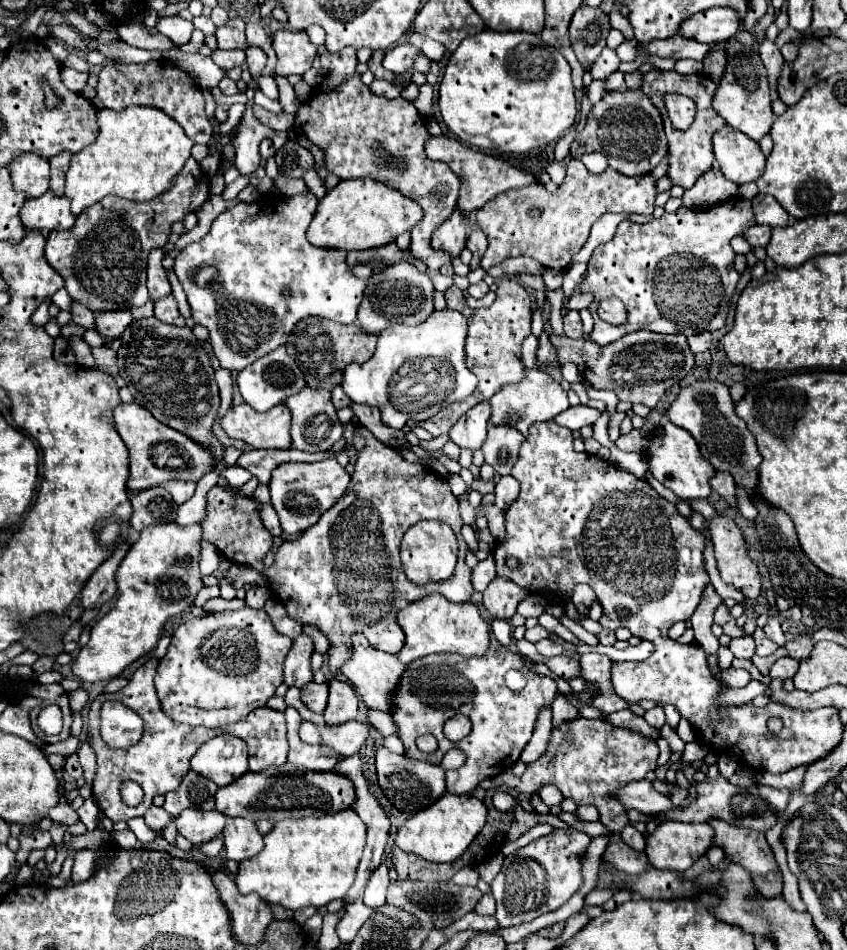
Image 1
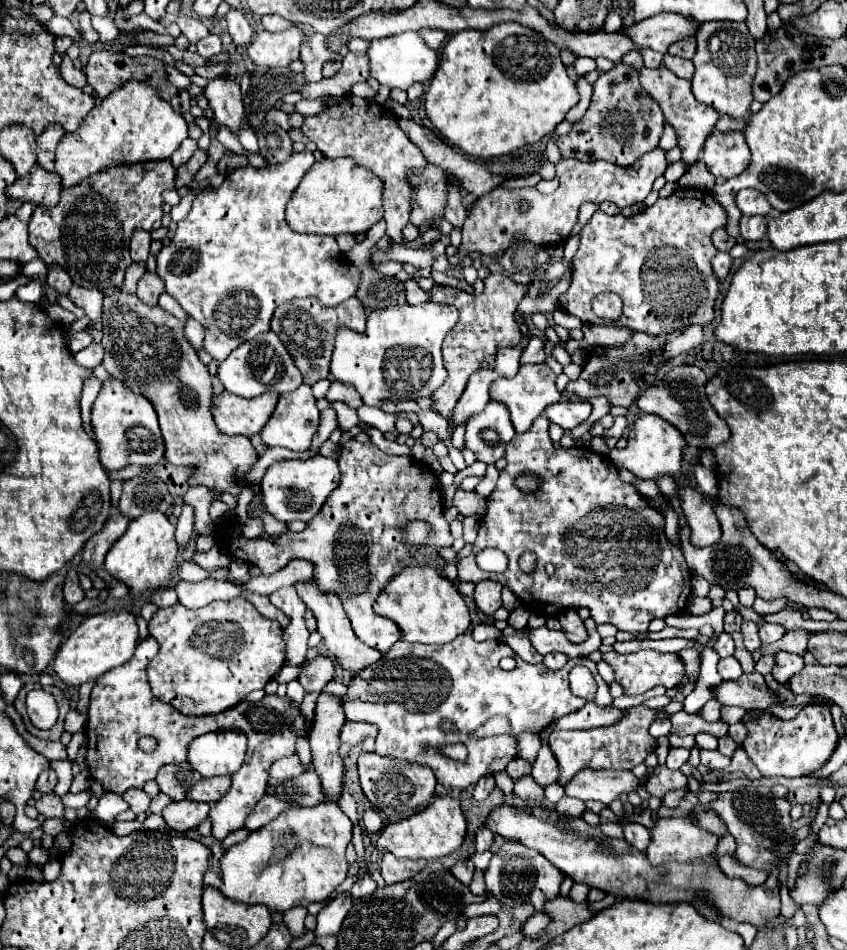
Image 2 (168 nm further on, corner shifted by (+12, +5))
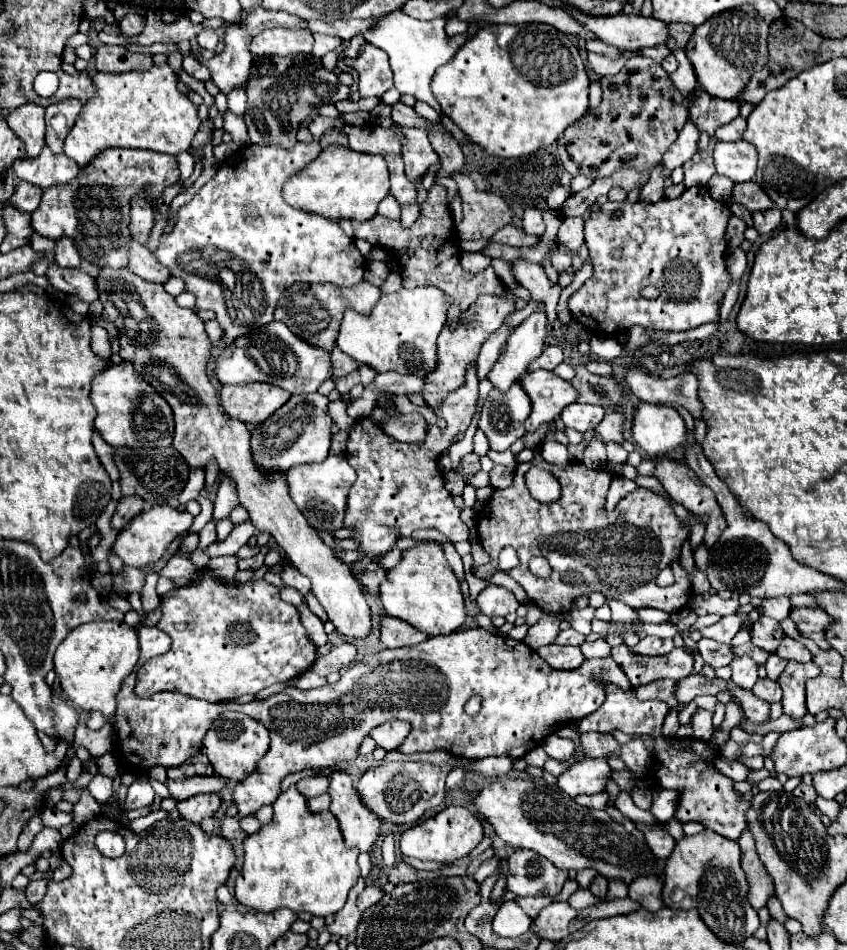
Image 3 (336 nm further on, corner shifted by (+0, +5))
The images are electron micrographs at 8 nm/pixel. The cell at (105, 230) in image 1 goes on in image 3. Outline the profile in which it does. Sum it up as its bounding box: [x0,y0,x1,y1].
[31,150,179,268]

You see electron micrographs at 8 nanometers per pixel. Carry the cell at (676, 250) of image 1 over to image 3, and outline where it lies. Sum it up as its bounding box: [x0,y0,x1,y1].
[569,186,731,334]

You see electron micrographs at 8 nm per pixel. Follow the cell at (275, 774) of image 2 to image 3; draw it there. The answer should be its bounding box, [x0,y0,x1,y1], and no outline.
[235,786,361,918]

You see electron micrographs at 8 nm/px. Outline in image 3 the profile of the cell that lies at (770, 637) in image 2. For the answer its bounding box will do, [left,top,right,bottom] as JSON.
[777,636,813,662]

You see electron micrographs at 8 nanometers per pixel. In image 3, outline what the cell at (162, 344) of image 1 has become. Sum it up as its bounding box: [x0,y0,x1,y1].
[95,266,371,638]

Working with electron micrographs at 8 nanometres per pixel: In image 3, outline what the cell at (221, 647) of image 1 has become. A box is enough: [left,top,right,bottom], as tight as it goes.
[135,570,317,702]

